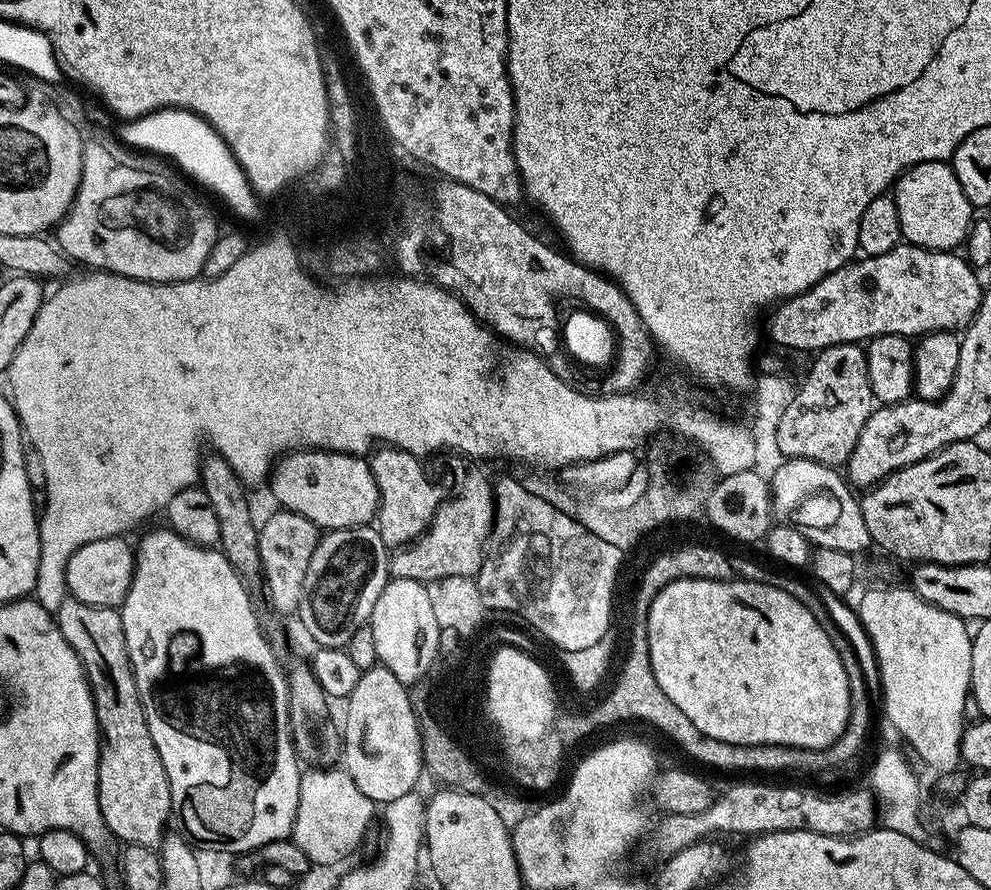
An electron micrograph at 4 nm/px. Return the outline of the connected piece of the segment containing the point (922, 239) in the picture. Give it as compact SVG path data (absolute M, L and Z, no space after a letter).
M931 160L908 169L894 185L894 199L898 206L900 235L907 243L916 244L919 248L932 248L936 252L950 252L959 249L959 244L961 247L967 241L968 229L972 227L974 219L974 209L966 194L962 194L962 186L958 186L958 178L951 163Z

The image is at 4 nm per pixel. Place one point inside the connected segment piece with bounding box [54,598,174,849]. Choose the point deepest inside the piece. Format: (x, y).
(134, 798)

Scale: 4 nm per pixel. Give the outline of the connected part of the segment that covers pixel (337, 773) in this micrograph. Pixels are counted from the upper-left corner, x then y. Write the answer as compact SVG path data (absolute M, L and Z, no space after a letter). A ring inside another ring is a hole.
M329 766L323 770L308 770L300 778L300 797L296 821L292 827L291 840L306 854L309 865L341 861L342 858L353 855L356 847L364 840L368 827L372 824L374 803L358 790L354 782L344 770Z

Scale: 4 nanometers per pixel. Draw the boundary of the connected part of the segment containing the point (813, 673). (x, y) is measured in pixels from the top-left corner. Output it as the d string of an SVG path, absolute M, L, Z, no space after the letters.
M743 578L670 582L658 593L648 608L648 653L654 678L662 694L666 694L666 698L670 698L670 702L674 702L674 706L678 706L678 710L682 710L682 714L686 714L686 718L690 718L690 722L694 722L694 726L698 726L698 730L702 730L702 734L710 738L718 738L722 742L731 744L777 744L791 748L805 748L811 752L822 752L840 737L842 730L846 730L848 725L850 686L846 682L846 666L842 666L842 658L838 658L838 650L830 646L830 638L826 638L826 630L818 626L818 621L810 614L810 610L806 610L806 606L802 606L798 598L786 594L786 590L778 586Z

